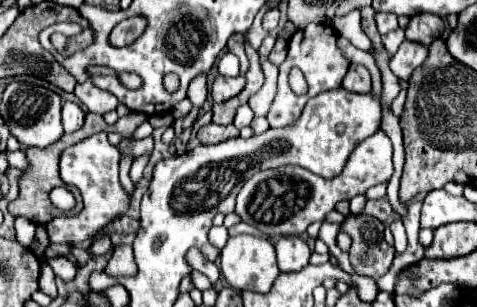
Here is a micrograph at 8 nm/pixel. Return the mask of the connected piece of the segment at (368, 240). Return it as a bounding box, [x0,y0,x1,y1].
[342,214,394,278]

